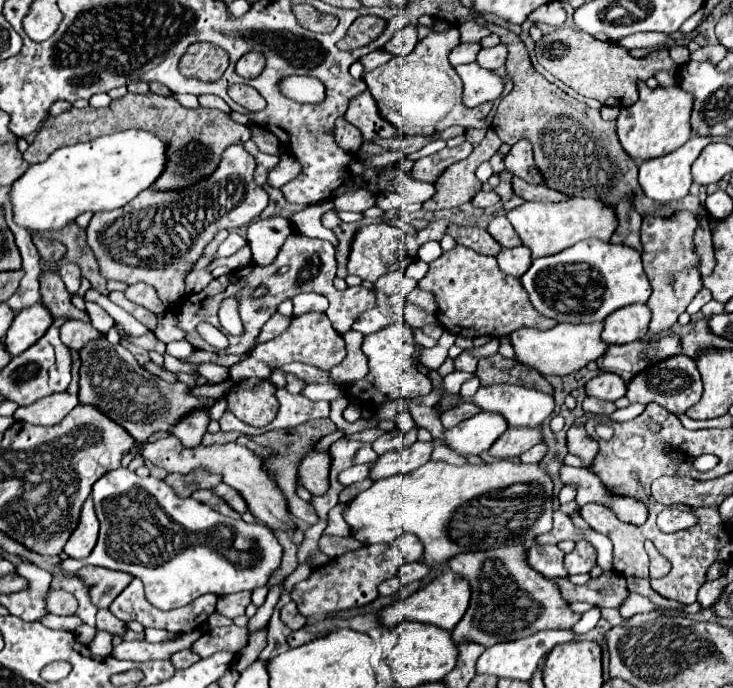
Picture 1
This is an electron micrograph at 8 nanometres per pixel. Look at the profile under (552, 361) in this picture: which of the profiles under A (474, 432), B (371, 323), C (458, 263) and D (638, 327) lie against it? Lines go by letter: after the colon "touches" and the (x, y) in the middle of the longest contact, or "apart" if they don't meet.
A: apart
B: apart
C: touches (532, 327)
D: touches (601, 337)

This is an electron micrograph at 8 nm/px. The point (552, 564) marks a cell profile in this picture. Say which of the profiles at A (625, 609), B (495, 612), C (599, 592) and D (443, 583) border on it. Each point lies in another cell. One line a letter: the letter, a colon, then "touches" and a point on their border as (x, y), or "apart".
A: apart
B: touches (533, 568)
C: touches (558, 576)
D: apart

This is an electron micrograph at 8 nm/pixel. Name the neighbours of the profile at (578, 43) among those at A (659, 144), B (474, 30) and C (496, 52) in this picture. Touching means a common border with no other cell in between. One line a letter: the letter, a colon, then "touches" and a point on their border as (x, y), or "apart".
A: touches (638, 95)
B: apart
C: apart

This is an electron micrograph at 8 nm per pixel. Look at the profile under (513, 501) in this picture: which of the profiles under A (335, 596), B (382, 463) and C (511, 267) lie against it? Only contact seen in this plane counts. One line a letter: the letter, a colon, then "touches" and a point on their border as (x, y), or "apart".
A: touches (400, 536)
B: touches (401, 473)
C: apart

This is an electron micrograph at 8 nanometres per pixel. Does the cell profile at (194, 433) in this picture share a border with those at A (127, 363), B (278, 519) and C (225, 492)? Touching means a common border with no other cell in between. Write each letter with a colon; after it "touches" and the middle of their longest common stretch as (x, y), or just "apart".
A: touches (187, 413)
B: touches (181, 441)
C: apart

